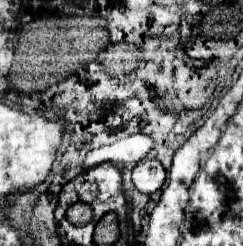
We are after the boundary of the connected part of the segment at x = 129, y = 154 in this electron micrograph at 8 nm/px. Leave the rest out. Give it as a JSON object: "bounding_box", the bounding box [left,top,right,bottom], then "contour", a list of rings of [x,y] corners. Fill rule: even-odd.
{"bounding_box":[83,134,155,168],"contour":[[[131,134],[127,138],[121,138],[109,146],[101,146],[93,152],[89,152],[83,160],[83,168],[93,168],[101,162],[113,162],[113,164],[135,164],[141,158],[145,158],[155,142],[147,134]]]}

